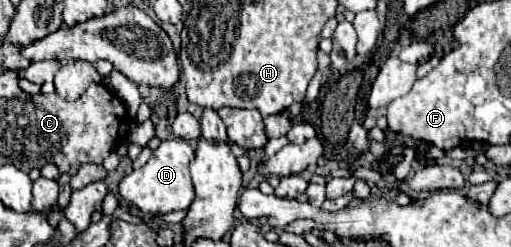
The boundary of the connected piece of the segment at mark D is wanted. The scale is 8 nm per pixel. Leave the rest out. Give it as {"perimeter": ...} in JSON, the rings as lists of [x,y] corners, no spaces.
{"perimeter":[[[184,139],[162,141],[144,167],[134,169],[132,173],[128,173],[126,177],[120,179],[118,195],[128,205],[132,205],[148,215],[188,209],[190,203],[194,201],[194,185],[190,181],[190,171],[188,171],[192,157],[194,157],[194,149]]]}

